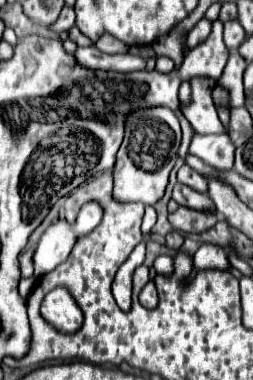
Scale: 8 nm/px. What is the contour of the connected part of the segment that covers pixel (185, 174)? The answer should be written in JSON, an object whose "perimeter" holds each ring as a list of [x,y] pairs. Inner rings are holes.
{"perimeter":[[[185,164],[177,172],[177,180],[197,192],[207,192],[207,180],[201,174],[197,174],[195,170],[189,170],[189,166],[185,166]]]}

